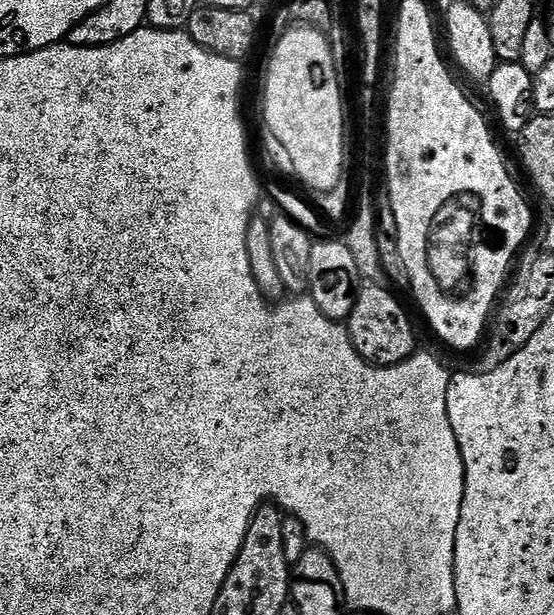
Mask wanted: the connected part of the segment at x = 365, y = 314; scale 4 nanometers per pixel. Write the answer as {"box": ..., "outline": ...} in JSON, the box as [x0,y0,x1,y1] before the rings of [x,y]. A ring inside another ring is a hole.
{"box":[347,284,418,365],"outline":[[[362,284],[356,290],[354,309],[347,320],[349,338],[353,340],[357,354],[371,365],[398,365],[401,361],[410,360],[418,348],[413,325],[404,307],[389,292],[383,286]]]}

